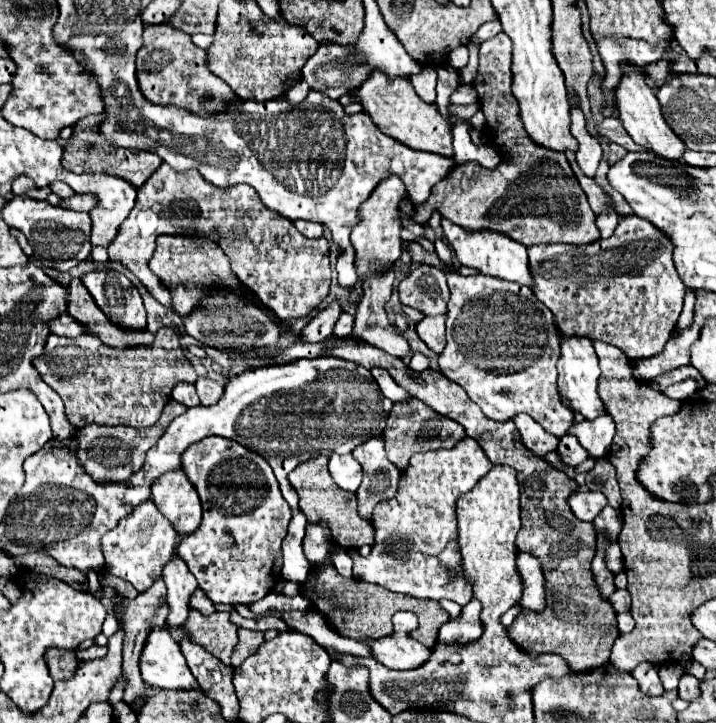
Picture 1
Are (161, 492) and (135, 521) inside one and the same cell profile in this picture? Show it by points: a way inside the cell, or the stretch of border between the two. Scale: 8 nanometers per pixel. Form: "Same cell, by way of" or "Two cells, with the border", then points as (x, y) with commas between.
Two cells, with the border (151, 499), (156, 504), (156, 508), (170, 521), (170, 524), (174, 527), (180, 538)

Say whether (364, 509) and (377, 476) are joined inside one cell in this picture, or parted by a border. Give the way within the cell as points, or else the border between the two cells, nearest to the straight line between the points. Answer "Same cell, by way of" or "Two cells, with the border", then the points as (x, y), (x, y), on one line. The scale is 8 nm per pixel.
Same cell, by way of (372, 493)

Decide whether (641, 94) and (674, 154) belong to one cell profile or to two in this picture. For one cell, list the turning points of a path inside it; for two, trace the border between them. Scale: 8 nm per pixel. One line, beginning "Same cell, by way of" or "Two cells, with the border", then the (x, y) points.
Same cell, by way of (657, 138)

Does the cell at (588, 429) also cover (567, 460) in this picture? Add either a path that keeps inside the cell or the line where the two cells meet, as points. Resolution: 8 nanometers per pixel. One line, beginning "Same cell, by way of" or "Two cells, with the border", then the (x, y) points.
Two cells, with the border (567, 435), (572, 434), (573, 436), (576, 436), (578, 442), (580, 442), (580, 444), (588, 451), (589, 456)

